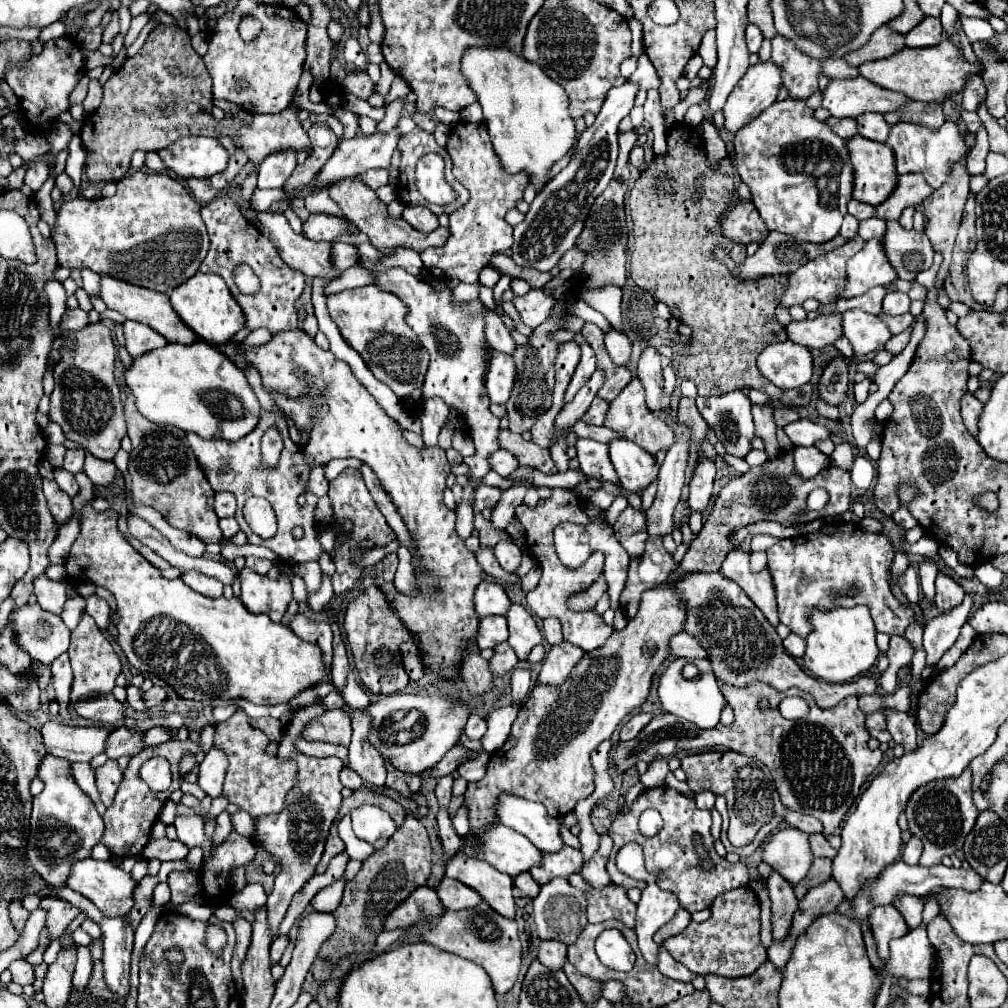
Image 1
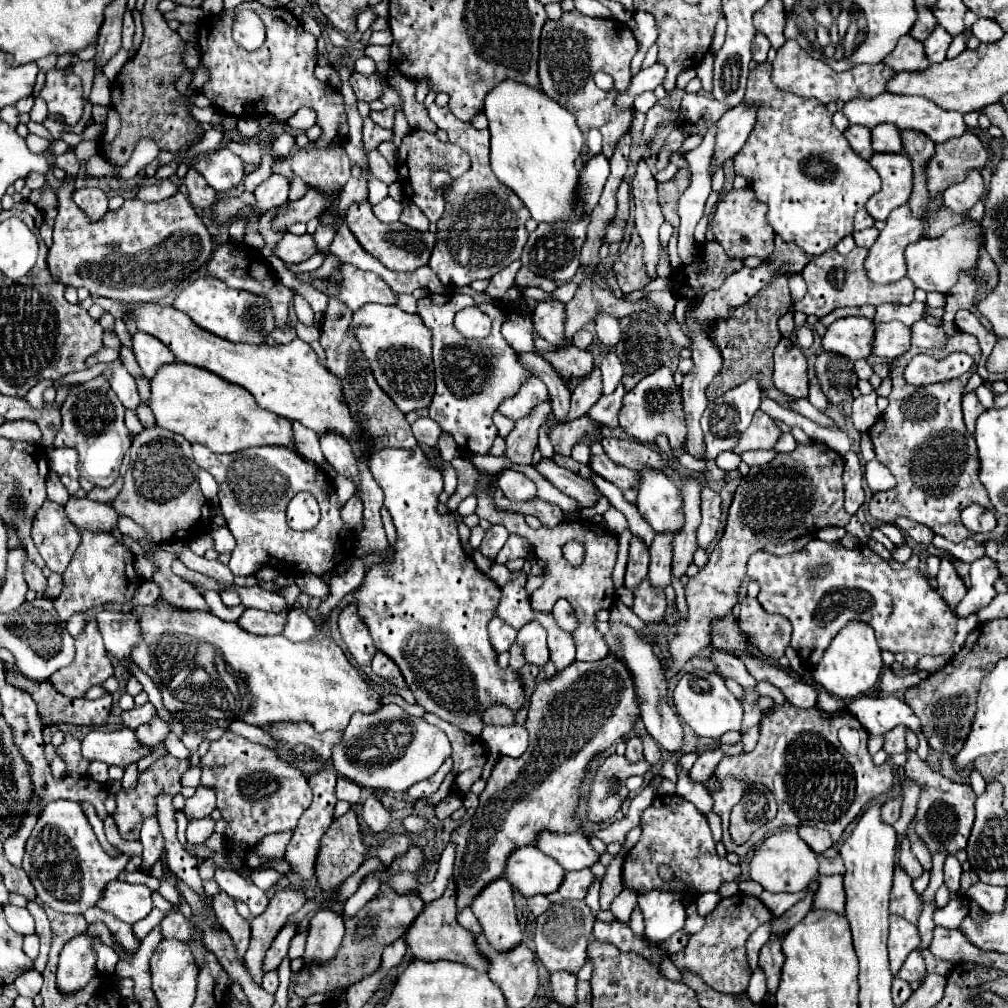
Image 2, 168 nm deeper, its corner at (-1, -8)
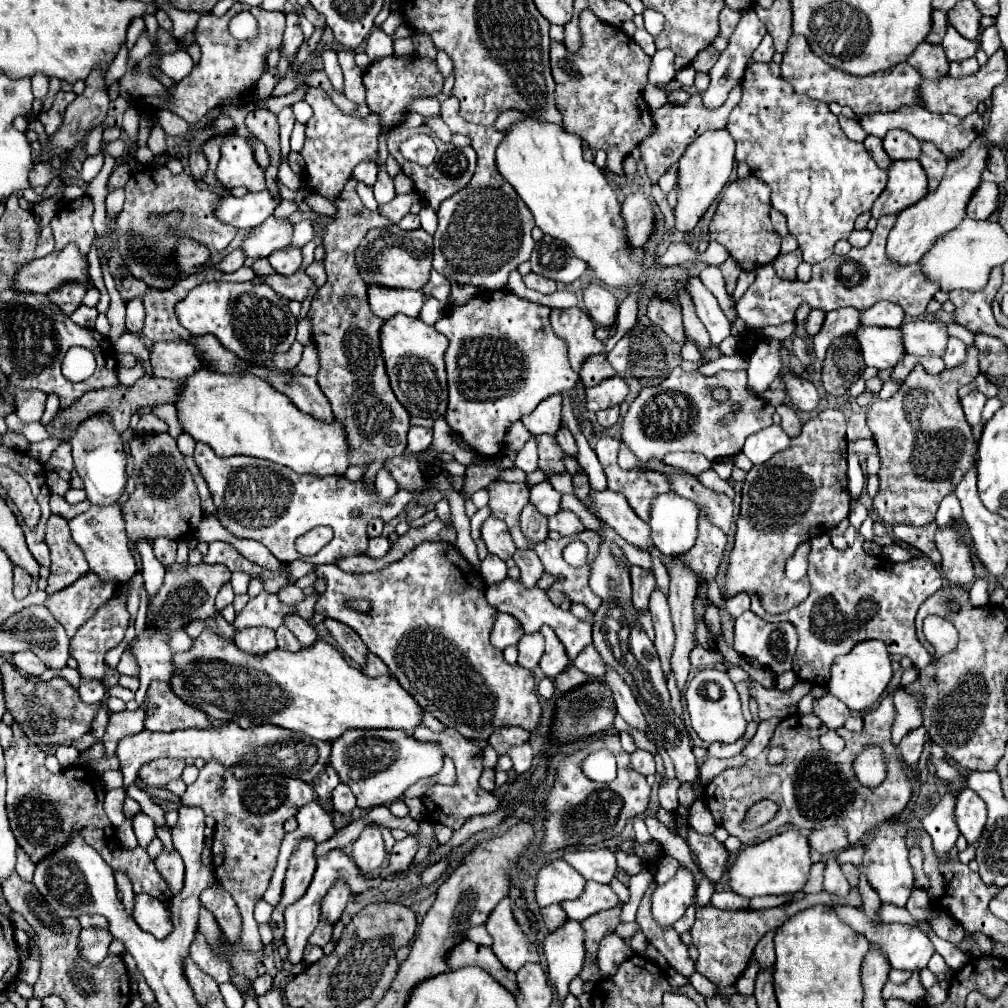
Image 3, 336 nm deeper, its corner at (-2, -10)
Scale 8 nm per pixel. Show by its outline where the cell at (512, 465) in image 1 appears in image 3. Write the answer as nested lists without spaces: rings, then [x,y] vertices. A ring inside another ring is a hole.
[[[548,480],[536,484],[530,488],[530,502],[544,514],[544,516],[554,516],[562,510],[560,506],[560,492],[552,488]]]

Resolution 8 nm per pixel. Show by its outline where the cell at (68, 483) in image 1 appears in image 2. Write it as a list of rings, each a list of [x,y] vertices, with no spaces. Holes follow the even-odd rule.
[[[71,496],[65,504],[65,512],[69,520],[77,528],[101,528],[101,530],[113,530],[117,526],[117,512],[113,510],[111,504],[101,504],[91,498],[75,498]]]

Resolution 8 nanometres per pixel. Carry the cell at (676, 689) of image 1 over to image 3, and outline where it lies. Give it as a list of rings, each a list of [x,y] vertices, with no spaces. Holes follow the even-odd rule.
[[[700,670],[688,684],[686,688],[686,708],[690,714],[690,724],[694,728],[694,732],[698,734],[700,740],[712,744],[712,742],[724,742],[724,744],[732,744],[736,742],[740,736],[744,736],[746,732],[746,720],[742,716],[742,708],[740,708],[740,698],[738,692],[730,680],[730,676],[722,670]],[[714,682],[720,686],[722,690],[722,698],[720,700],[710,700],[706,694],[706,684]]]

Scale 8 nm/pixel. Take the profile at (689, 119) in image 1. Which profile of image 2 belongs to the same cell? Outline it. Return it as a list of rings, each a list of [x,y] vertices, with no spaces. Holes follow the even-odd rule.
[[[705,54],[703,62],[695,70],[697,70],[697,76],[703,84],[703,90],[713,90],[713,56]]]

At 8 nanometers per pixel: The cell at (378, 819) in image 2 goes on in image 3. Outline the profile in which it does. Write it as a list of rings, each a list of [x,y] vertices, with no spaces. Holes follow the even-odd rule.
[[[364,828],[360,838],[352,844],[352,858],[362,874],[372,874],[378,870],[386,858],[384,840],[378,828]]]

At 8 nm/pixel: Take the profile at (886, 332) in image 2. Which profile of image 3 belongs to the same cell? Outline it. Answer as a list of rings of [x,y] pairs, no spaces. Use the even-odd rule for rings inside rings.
[[[932,318],[906,322],[902,326],[902,334],[904,334],[906,352],[918,356],[944,356],[944,348],[950,338],[946,322]]]

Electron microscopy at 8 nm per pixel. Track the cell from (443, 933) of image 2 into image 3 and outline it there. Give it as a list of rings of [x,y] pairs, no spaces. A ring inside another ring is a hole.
[[[464,940],[464,944],[458,944],[450,954],[448,954],[448,964],[452,970],[464,968],[464,966],[478,966],[486,970],[490,976],[494,976],[506,990],[512,994],[518,992],[516,988],[516,974],[510,972],[500,964],[500,960],[494,956],[494,952],[486,946],[474,944],[470,940]]]

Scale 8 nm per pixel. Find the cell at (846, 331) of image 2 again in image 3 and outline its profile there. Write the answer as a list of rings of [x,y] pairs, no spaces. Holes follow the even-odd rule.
[[[858,326],[854,336],[860,342],[866,366],[876,366],[880,370],[894,368],[906,356],[900,328],[878,328],[878,326]]]

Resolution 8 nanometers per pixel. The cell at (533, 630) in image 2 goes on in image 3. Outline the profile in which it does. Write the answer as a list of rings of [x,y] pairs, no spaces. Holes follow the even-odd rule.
[[[544,626],[542,634],[546,638],[546,652],[540,660],[540,668],[544,670],[544,674],[548,678],[554,680],[558,674],[562,674],[572,664],[572,660],[568,660],[568,654],[564,652],[564,646],[560,644],[560,640],[558,640],[556,632],[552,632],[552,628]]]

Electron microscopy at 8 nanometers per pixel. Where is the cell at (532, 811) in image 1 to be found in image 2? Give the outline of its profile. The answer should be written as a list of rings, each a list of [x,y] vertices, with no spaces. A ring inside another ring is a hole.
[[[541,830],[535,838],[535,846],[551,856],[563,870],[581,870],[589,868],[593,862],[599,860],[599,854],[591,848],[589,840],[581,832],[573,834],[559,834]]]

